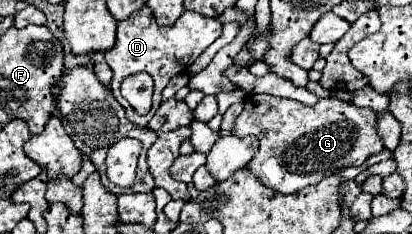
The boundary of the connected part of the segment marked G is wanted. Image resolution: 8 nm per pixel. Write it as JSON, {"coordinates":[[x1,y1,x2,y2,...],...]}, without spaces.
{"coordinates":[[247,95,243,113,237,117,233,133,255,135,259,149,249,169,263,185,279,193,295,193,319,183,335,169,359,167,369,155,383,151,383,141,375,129,373,109,343,103,335,97,319,99,313,107,273,95]]}

